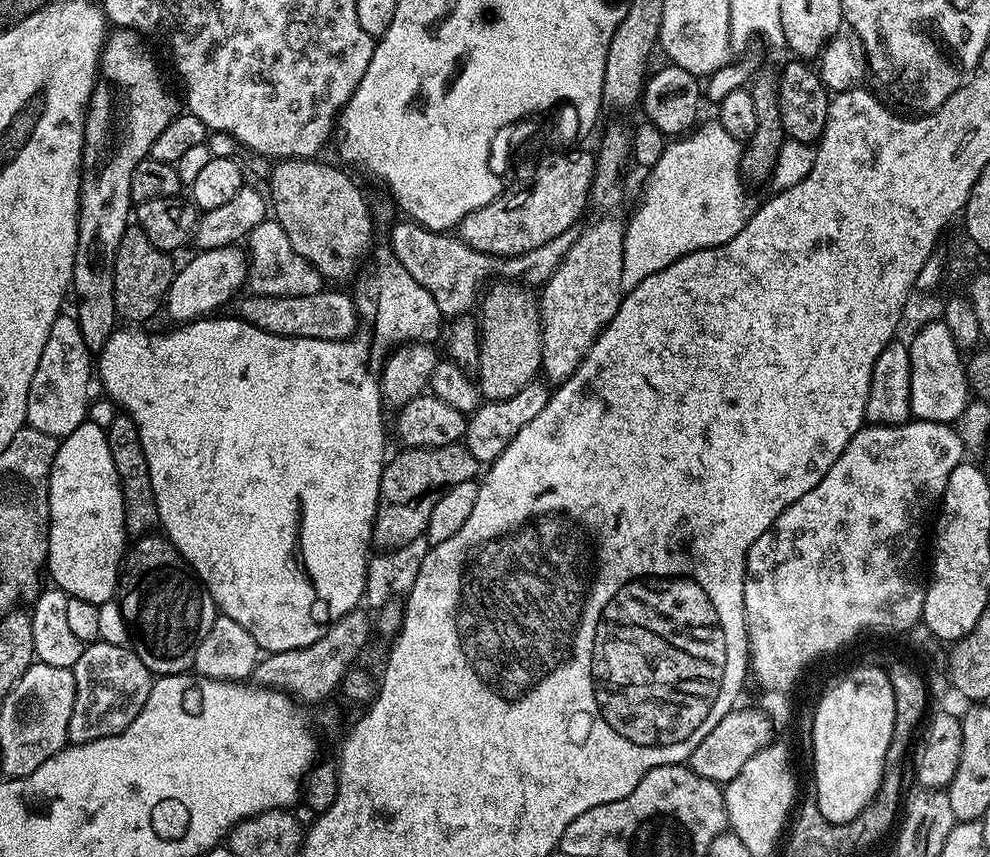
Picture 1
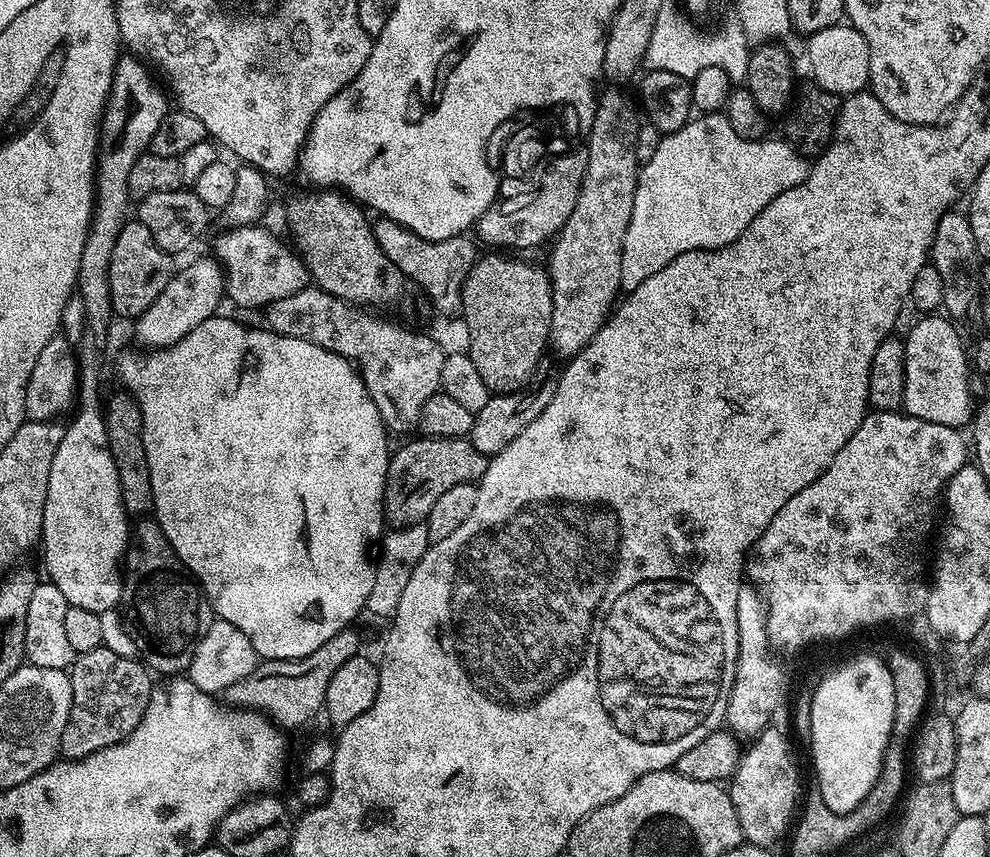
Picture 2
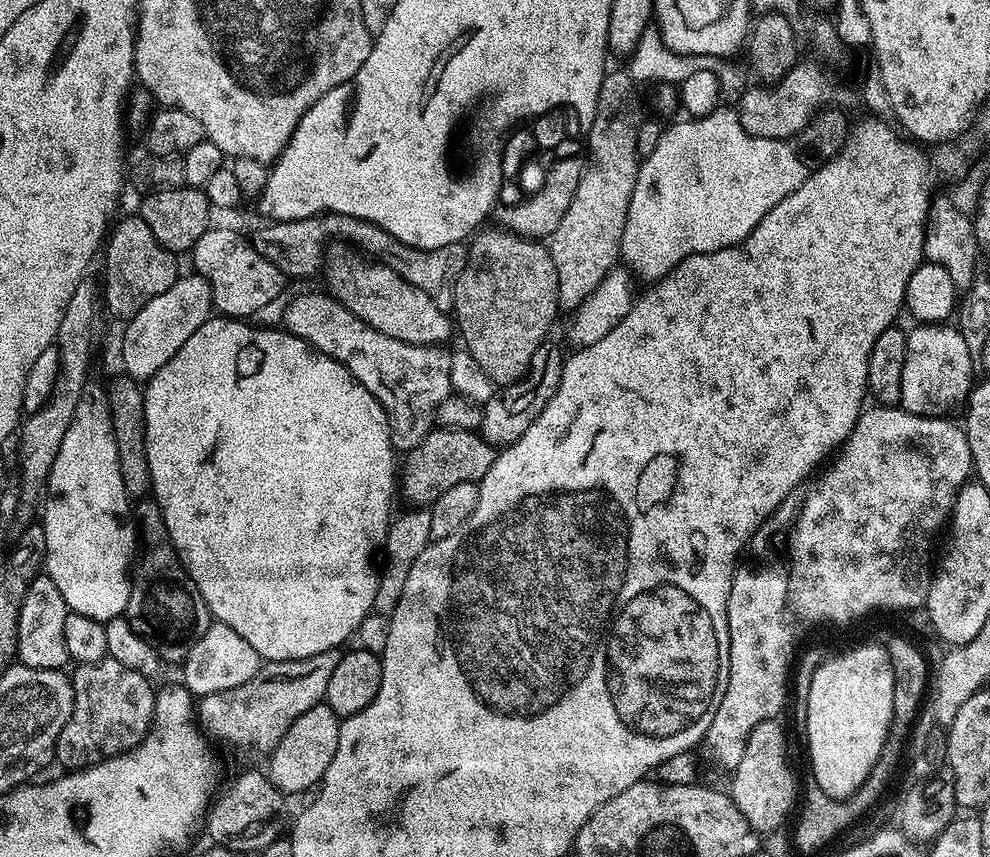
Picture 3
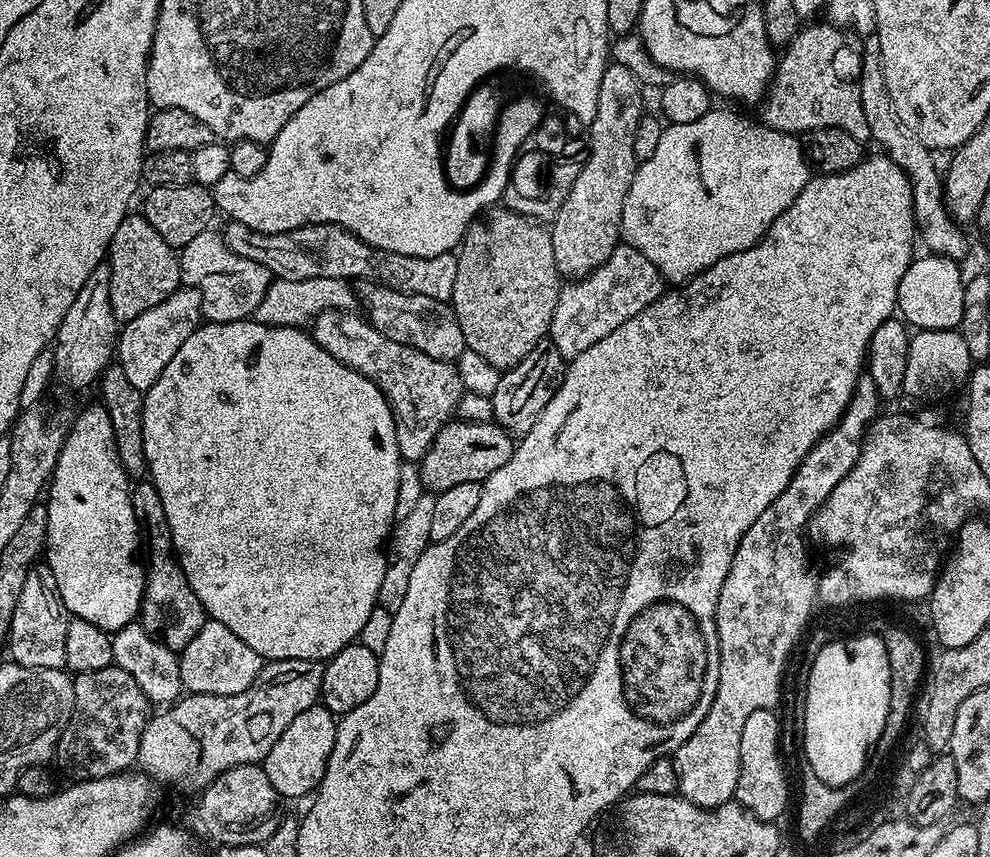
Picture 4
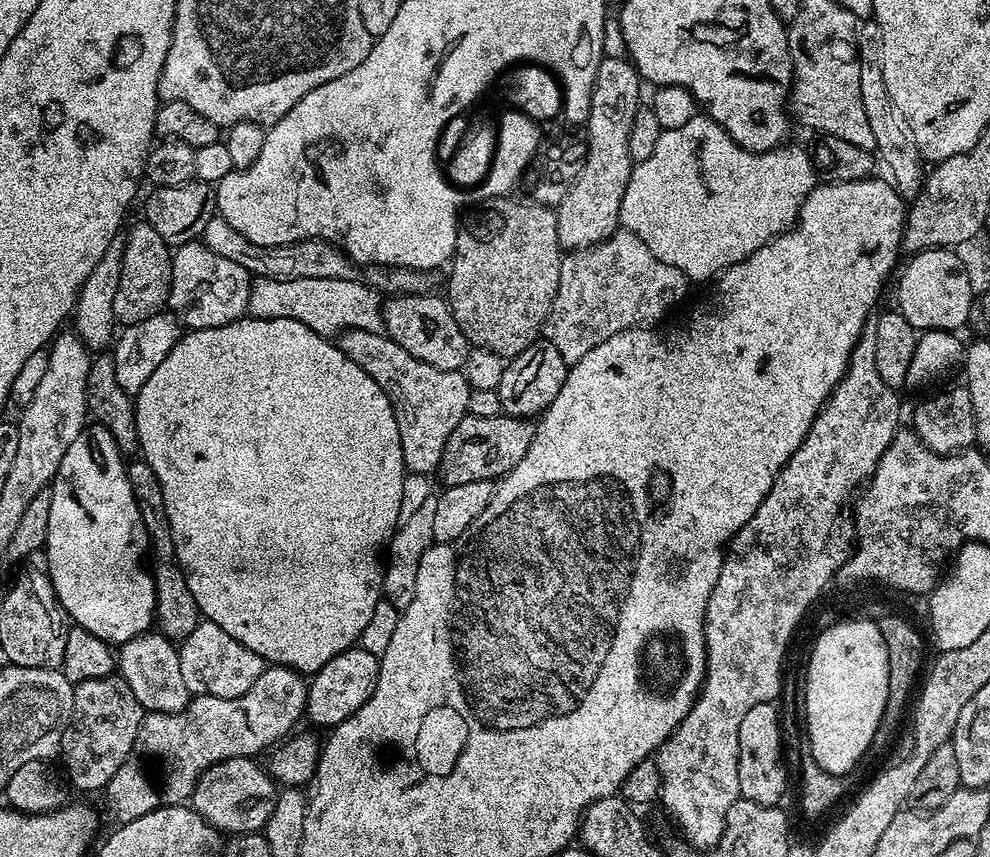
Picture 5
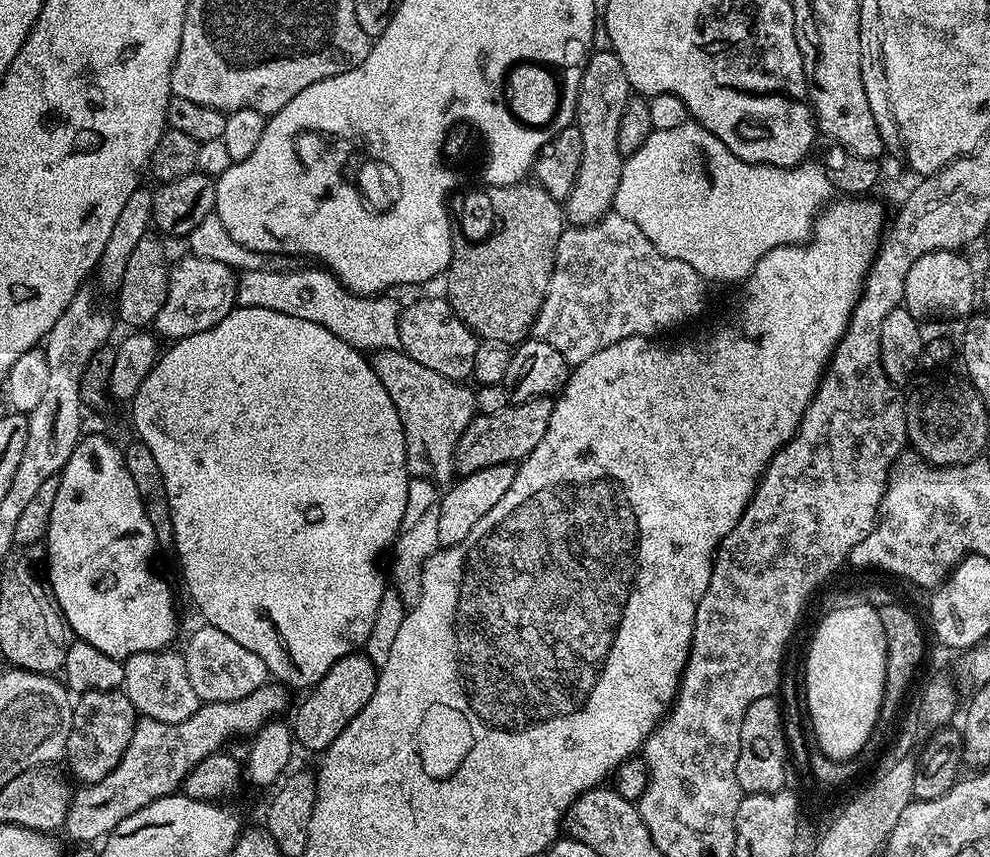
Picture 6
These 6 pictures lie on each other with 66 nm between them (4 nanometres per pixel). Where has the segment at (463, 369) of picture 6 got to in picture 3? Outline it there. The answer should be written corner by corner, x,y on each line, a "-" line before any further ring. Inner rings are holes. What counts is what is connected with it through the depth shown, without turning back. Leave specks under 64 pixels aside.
344,246
333,247
326,260
329,280
326,288
338,303
346,306
350,314
362,318
366,326
374,326
374,330
390,338
411,344
447,345
452,332
454,336
454,324
445,309
434,306
434,298
430,298
430,294
422,294
418,286
403,280
379,259
355,256
347,250
352,251

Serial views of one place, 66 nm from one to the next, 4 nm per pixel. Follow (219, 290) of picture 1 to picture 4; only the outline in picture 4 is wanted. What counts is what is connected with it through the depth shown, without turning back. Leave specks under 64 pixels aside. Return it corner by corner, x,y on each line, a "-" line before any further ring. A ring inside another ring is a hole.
187,286
177,288
170,298
158,302
158,306
150,306
150,310
138,314
136,320
127,321
118,332
118,363
130,386
142,394
148,392
150,386
158,382
158,374
170,366
170,358
178,354
182,342
186,342
201,323
200,292

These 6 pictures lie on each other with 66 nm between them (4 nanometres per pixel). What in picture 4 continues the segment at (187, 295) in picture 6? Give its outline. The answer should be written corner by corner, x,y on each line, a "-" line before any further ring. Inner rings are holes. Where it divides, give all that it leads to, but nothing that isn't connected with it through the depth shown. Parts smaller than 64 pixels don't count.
209,230
197,234
186,246
179,249
180,278
187,287
200,292
200,314
207,323
225,324
247,320
258,310
258,302
274,279
271,272
250,258
242,258
230,250
219,231

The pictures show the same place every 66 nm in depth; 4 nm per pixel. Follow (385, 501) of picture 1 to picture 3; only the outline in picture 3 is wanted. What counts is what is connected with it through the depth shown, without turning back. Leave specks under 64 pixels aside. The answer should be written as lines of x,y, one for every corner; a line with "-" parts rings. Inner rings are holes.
443,426
433,427
432,431
417,448
407,453
402,460
402,496
409,500
412,506
431,506
435,500
442,498
450,486
458,486
458,482
478,482
490,470
490,466
496,461
497,449
489,444
479,431
467,432
457,428

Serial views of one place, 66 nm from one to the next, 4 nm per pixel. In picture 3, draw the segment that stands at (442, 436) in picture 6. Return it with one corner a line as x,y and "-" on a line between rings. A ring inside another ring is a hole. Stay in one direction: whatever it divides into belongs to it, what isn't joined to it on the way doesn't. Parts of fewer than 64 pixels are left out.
327,291
308,292
305,296
289,299
282,324
292,336
302,338
322,354
346,365
350,374
374,394
388,416
392,446
397,453
413,452
426,439
437,423
442,402
453,395
450,355
443,347
390,338
374,330
374,326
366,326
362,318
350,314
350,310

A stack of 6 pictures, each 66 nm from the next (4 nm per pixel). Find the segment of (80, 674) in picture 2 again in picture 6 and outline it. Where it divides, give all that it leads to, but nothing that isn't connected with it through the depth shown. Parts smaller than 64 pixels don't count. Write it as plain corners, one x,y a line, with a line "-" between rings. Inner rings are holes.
122,690
79,693
78,699
72,705
72,729
66,738
66,750
63,754
63,759
68,760
66,768
71,779
80,780
76,782
86,785
106,778
106,774
110,774
110,770
118,766
134,734
137,719
134,702
130,702
130,698

